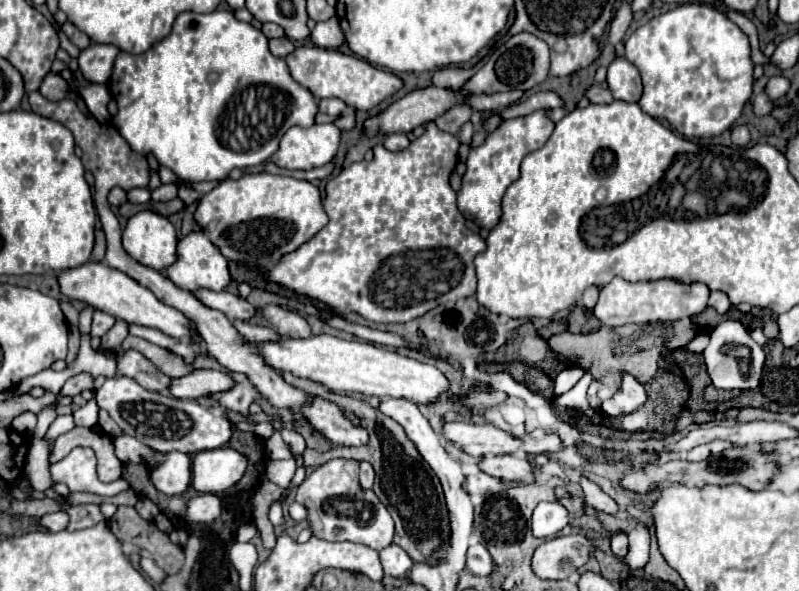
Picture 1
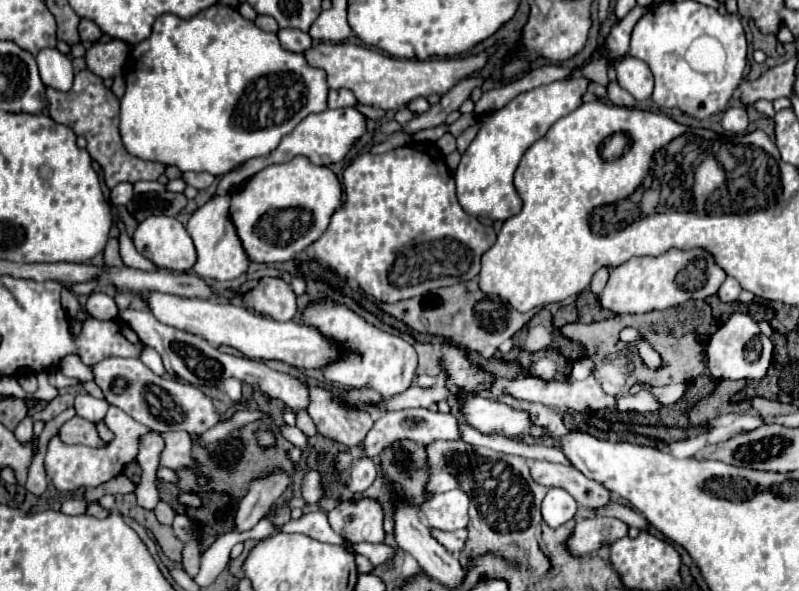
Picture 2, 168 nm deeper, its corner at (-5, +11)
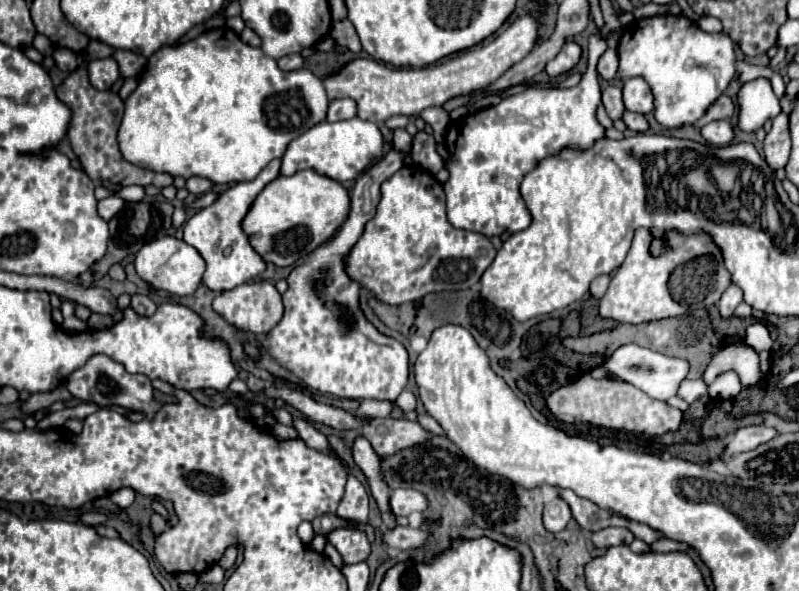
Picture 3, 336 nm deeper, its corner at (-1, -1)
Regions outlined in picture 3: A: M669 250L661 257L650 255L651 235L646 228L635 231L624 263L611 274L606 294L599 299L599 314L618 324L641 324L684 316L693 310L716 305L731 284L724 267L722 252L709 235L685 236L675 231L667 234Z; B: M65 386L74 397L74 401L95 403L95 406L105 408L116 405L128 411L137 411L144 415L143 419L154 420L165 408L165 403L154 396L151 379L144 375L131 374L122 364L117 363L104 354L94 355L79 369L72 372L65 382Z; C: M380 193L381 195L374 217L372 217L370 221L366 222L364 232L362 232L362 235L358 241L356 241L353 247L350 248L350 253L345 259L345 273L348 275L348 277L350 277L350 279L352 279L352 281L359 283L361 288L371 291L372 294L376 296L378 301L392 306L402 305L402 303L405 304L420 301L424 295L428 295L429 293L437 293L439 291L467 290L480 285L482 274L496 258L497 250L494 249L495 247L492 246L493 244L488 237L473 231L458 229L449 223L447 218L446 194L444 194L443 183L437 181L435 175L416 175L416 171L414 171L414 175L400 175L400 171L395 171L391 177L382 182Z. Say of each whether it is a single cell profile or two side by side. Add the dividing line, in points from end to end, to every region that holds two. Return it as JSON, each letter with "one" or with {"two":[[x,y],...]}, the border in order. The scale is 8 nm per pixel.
{"A":"one","B":"one","C":"one"}

